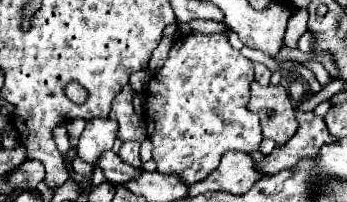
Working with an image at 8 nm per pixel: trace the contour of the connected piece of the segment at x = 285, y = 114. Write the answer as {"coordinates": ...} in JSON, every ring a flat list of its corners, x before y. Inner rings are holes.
{"coordinates":[[253,82,247,108,259,116,263,136,277,144,285,144,297,132,299,124,293,104,283,86,261,86,259,82]]}

